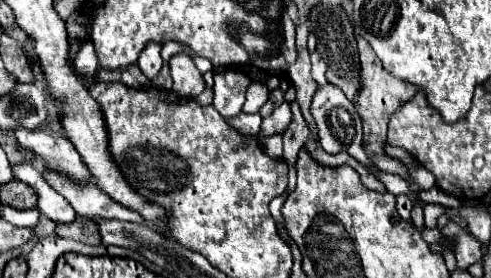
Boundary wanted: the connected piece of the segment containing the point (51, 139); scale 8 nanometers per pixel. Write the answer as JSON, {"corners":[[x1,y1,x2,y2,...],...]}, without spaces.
{"corners":[[50,129,40,131,16,131,16,139,22,143,22,147,30,149,34,157,40,161,46,161,46,165,54,165,54,169,62,169,62,173,70,173,74,181,92,181,92,175,88,173,82,157,70,143,66,135,54,133]]}

